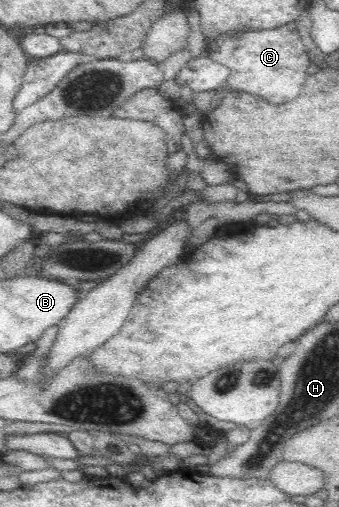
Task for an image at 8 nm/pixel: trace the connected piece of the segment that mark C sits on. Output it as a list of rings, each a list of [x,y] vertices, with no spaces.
[[[292,21],[273,29],[248,29],[237,35],[221,34],[206,41],[204,53],[230,69],[226,84],[232,91],[258,94],[272,104],[284,104],[300,94],[304,78],[309,75],[306,70],[311,61],[305,48],[298,26]]]

